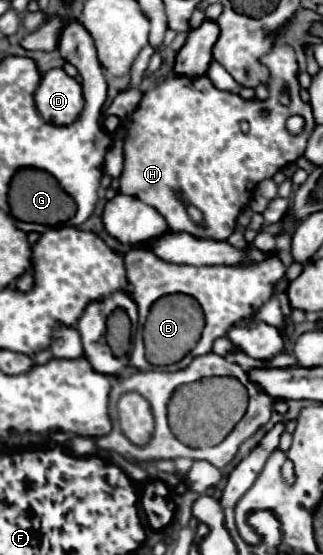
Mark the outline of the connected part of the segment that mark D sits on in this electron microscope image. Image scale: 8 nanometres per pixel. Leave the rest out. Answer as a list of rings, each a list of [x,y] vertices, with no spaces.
[[[50,69],[40,77],[38,89],[34,91],[34,105],[38,109],[38,113],[54,125],[70,125],[72,121],[76,121],[84,109],[84,97],[82,97],[82,87],[76,79],[68,77],[64,73],[64,69]]]

